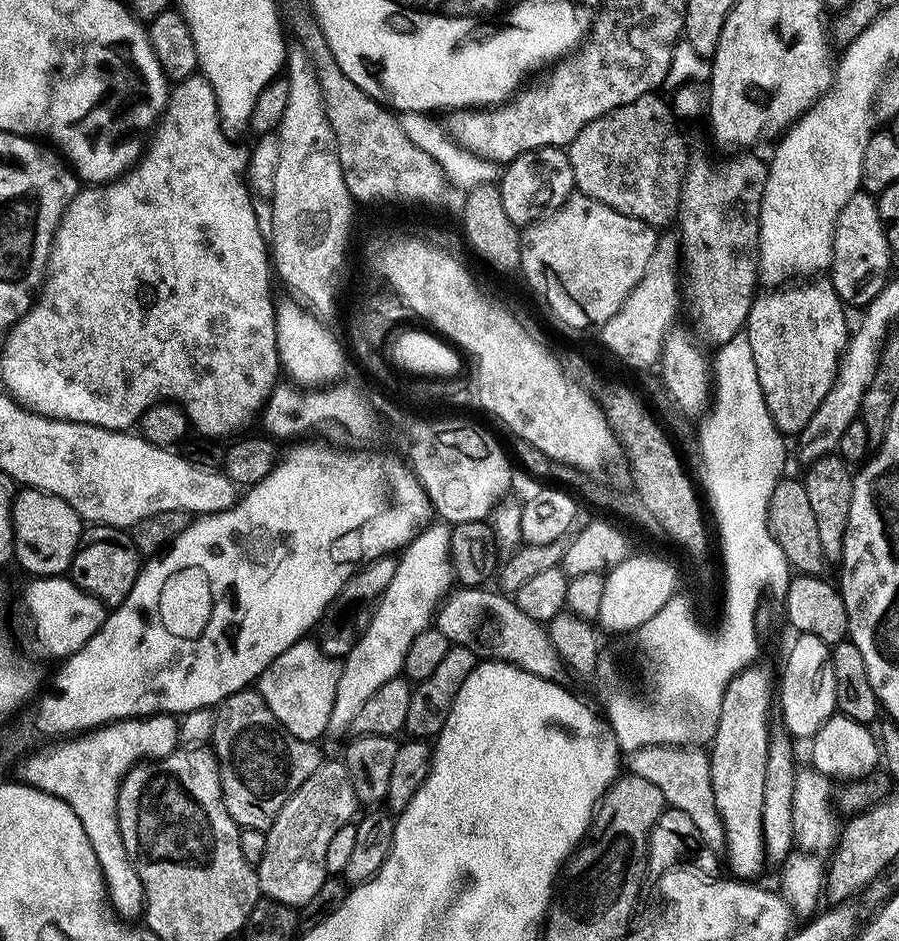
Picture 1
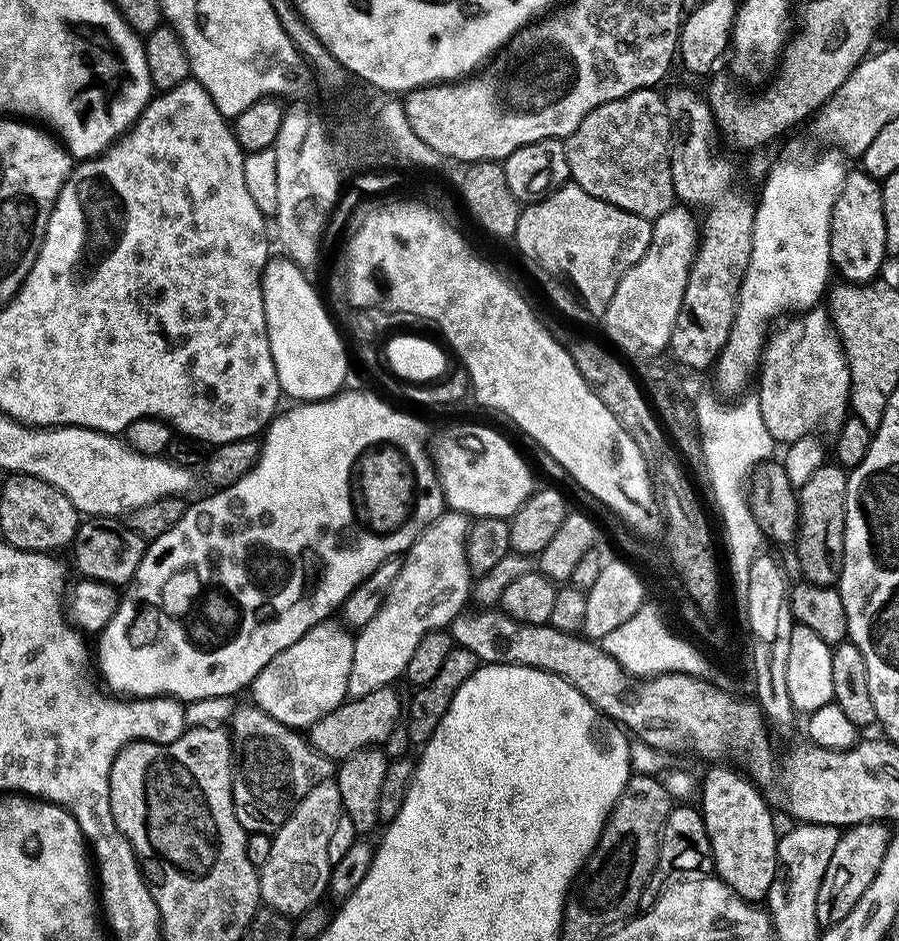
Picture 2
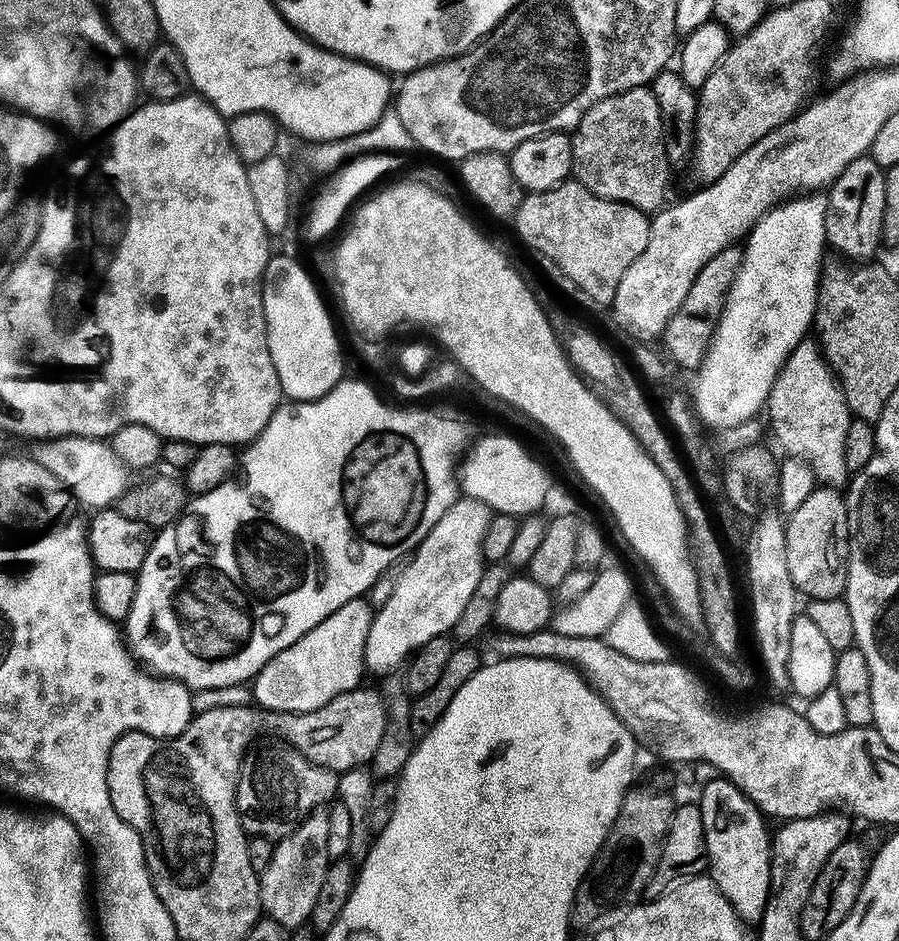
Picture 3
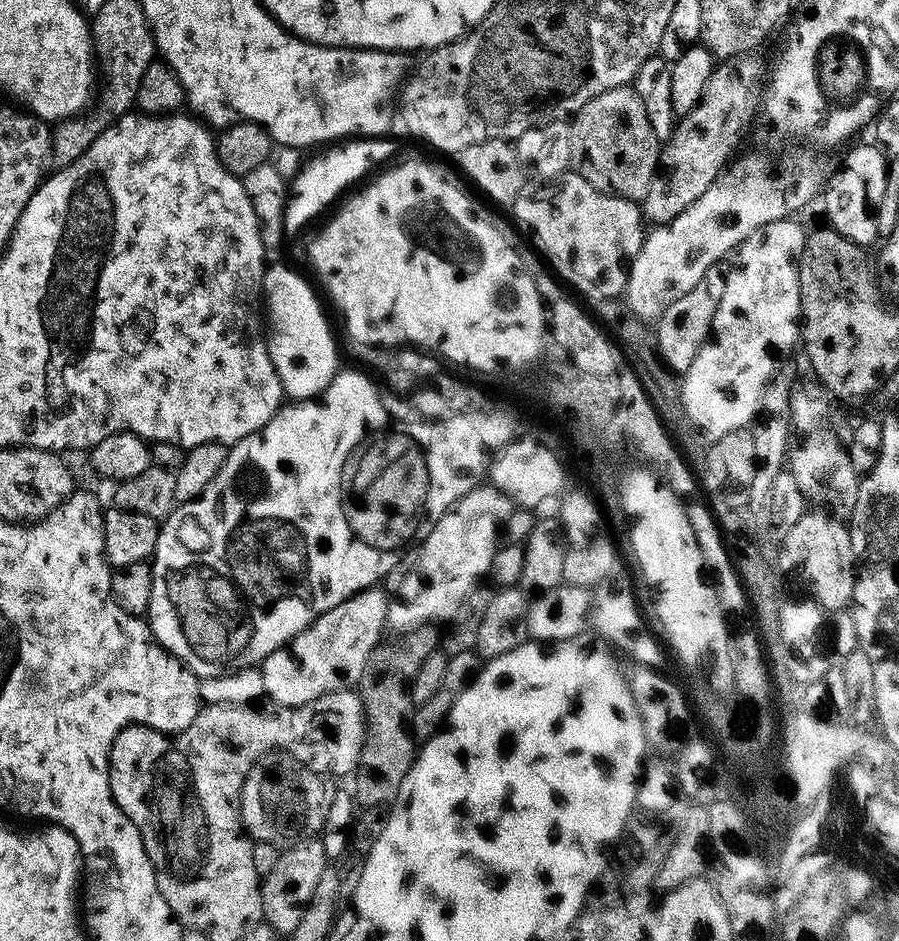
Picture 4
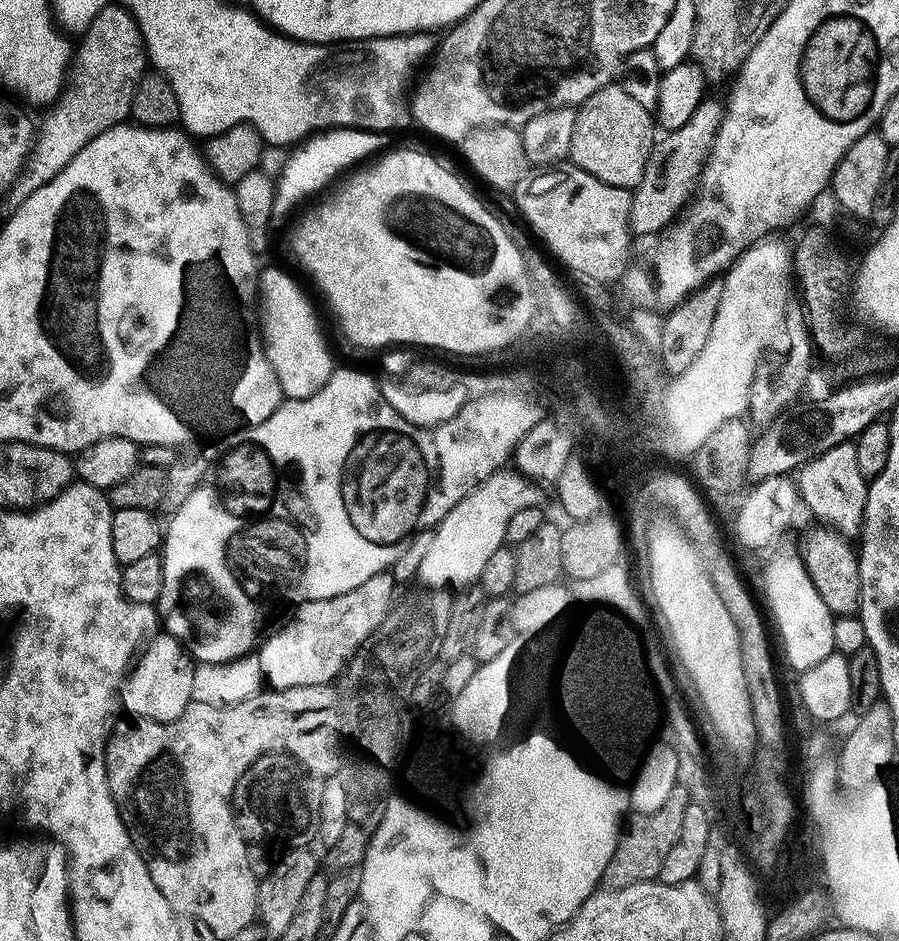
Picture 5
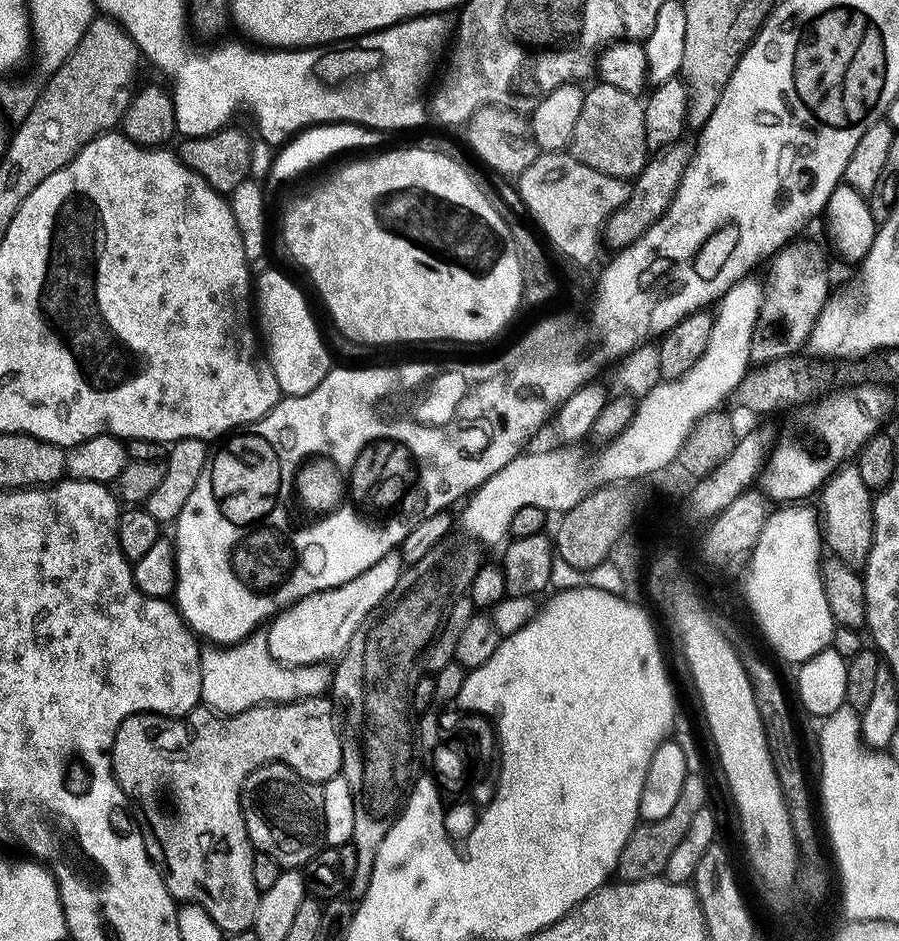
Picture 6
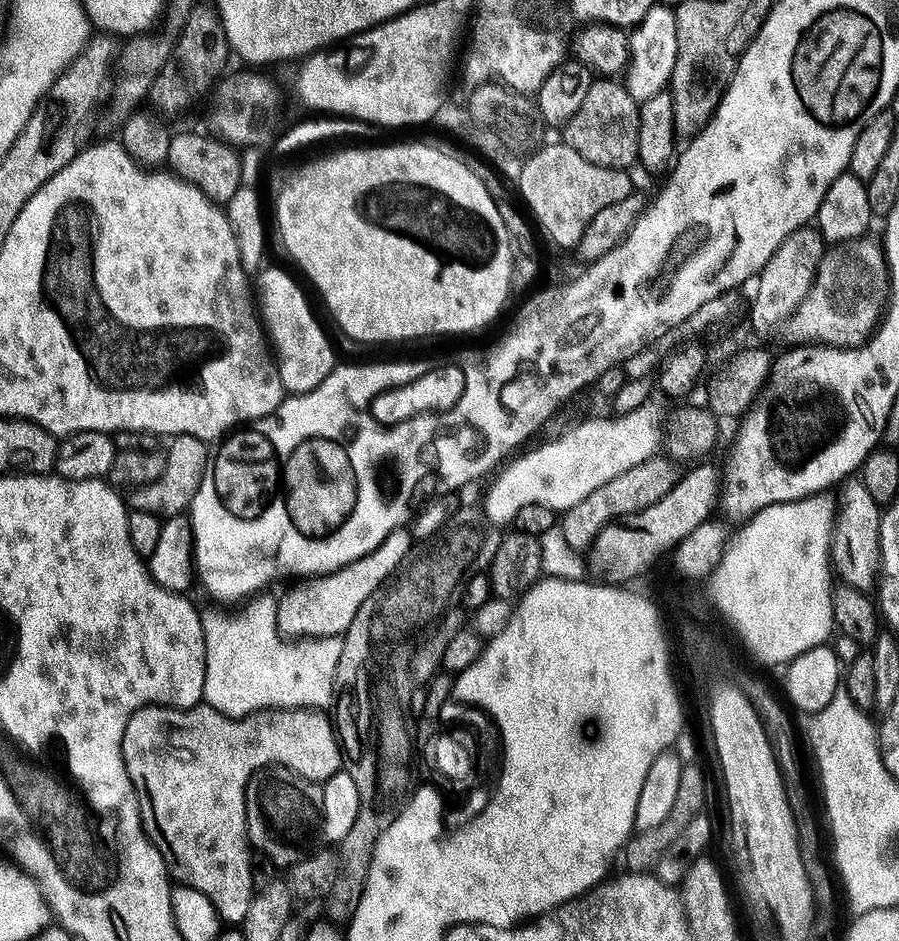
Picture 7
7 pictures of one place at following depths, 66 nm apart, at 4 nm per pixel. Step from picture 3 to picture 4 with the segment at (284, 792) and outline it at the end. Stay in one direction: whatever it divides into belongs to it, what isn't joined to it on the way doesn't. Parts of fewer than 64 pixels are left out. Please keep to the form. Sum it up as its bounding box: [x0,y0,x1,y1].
[240,752,338,850]

